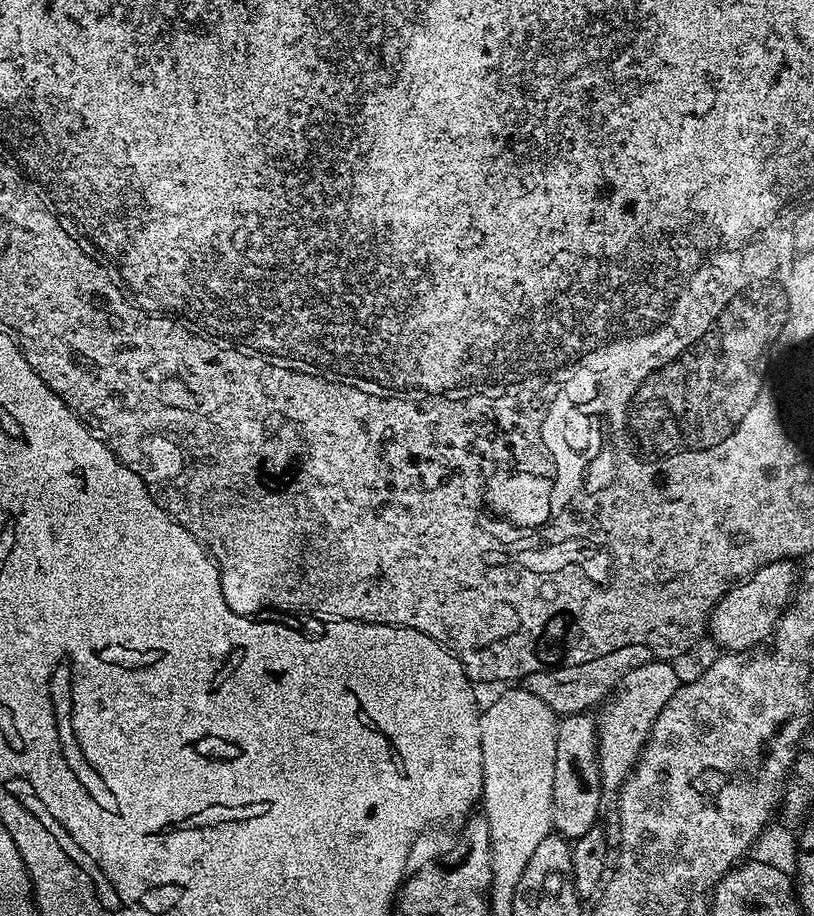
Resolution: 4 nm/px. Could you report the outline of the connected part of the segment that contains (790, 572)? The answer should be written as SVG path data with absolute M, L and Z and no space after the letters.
M791 560L770 562L765 568L759 568L752 576L747 576L733 586L712 608L708 617L706 632L716 644L721 644L725 653L745 652L756 644L765 643L776 630L780 615L788 607L794 589L798 584L798 568Z

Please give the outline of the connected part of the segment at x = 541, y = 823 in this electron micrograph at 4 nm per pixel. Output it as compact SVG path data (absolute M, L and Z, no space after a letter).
M522 686L504 692L492 705L483 709L480 718L480 745L484 771L482 815L488 819L490 830L490 870L496 877L496 892L514 892L518 878L526 870L530 858L542 842L553 835L552 803L554 802L554 746L556 745L556 713Z

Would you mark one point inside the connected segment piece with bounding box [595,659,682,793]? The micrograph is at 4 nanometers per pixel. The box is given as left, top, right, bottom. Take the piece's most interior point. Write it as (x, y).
(627, 716)

